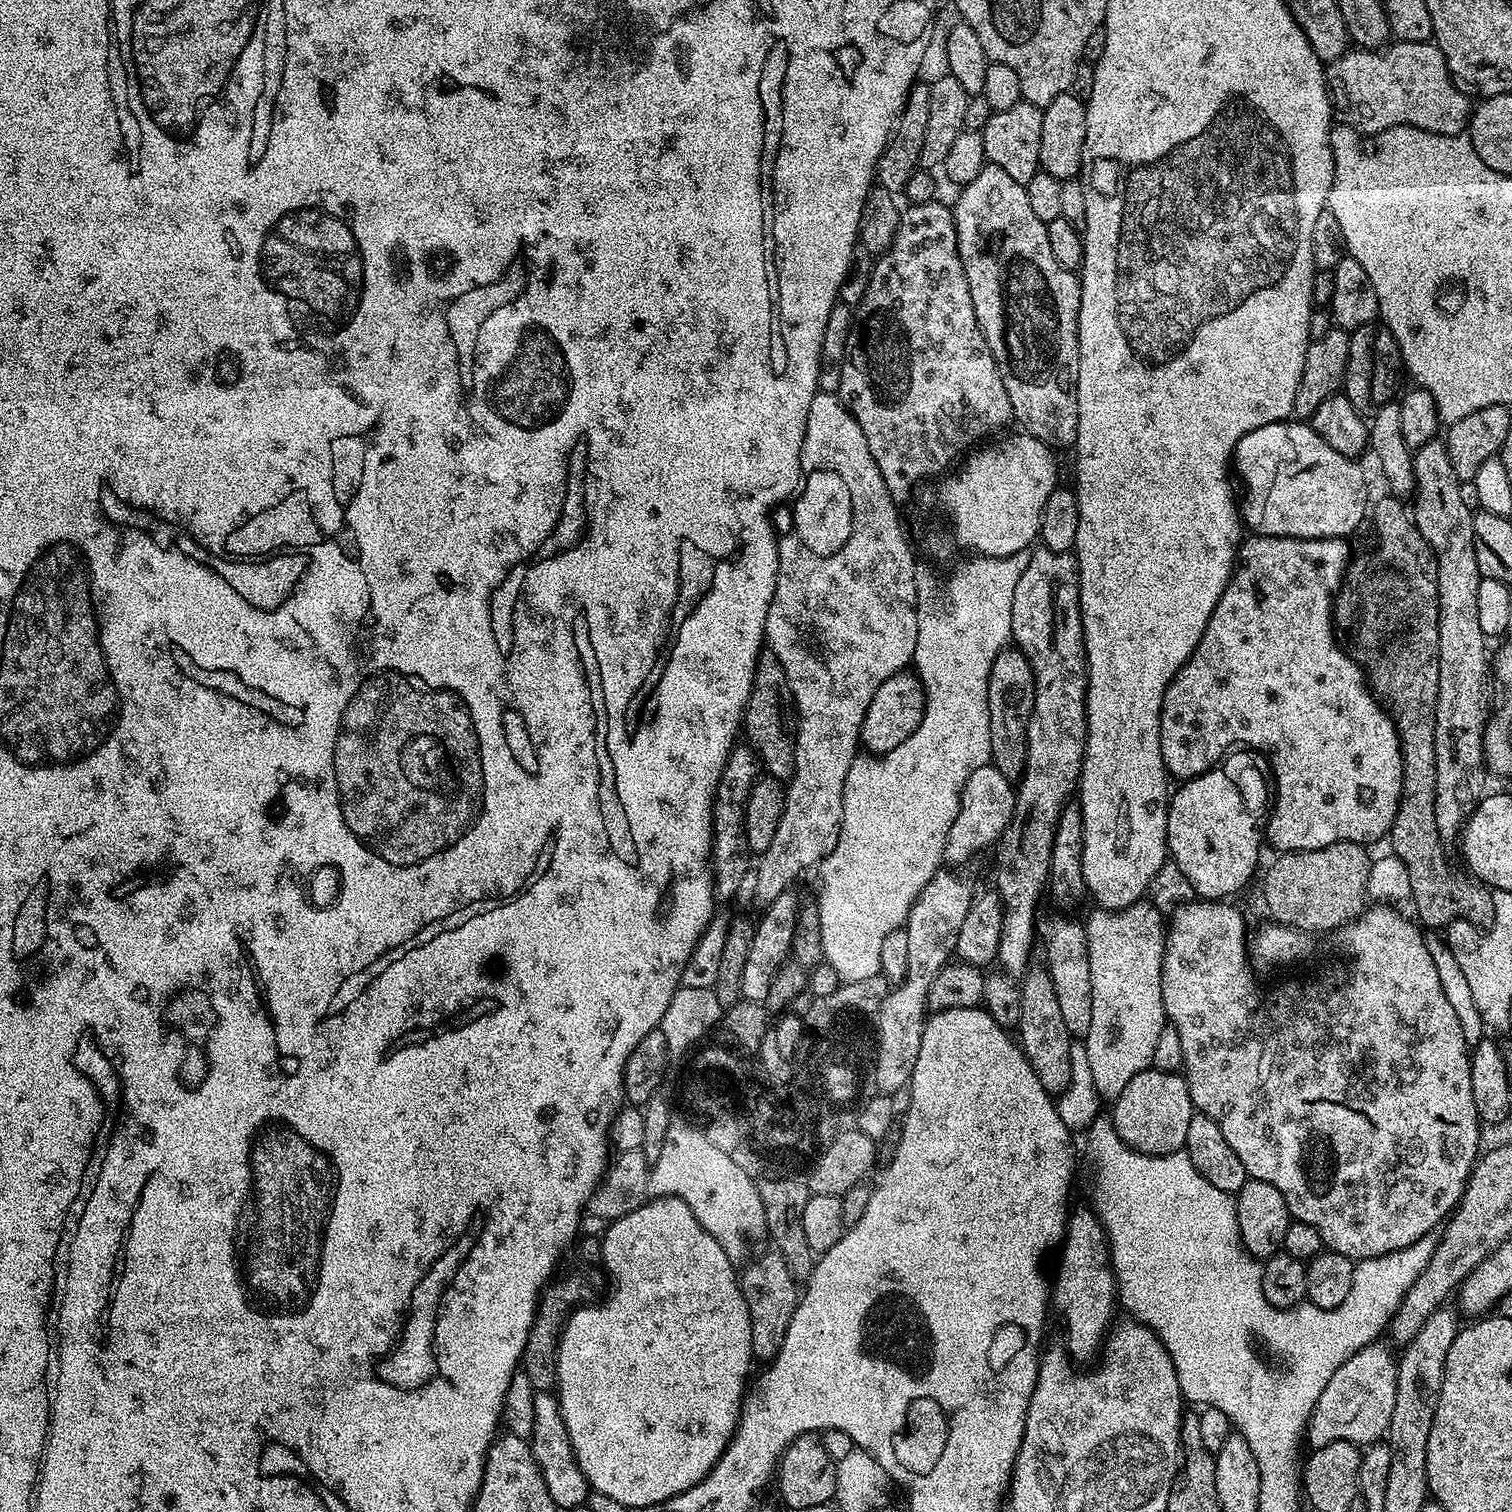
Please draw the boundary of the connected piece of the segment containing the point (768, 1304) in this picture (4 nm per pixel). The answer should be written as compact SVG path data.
M778 1250L771 1251L754 1257L752 1261L749 1259L743 1265L745 1268L742 1268L742 1275L739 1277L740 1289L744 1291L744 1297L750 1310L752 1355L761 1362L773 1360L778 1354L786 1330L790 1326L790 1318L798 1303L797 1277L792 1275L784 1255Z

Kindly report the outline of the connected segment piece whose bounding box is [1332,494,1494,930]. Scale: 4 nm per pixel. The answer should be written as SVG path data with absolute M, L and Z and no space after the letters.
M1392 494L1387 495L1374 504L1376 545L1373 546L1372 552L1358 557L1357 560L1355 557L1349 563L1344 573L1344 581L1340 583L1340 590L1332 606L1332 619L1337 633L1342 634L1344 651L1354 663L1364 669L1373 693L1386 701L1392 721L1396 724L1396 733L1400 736L1404 781L1400 805L1392 823L1390 841L1392 840L1391 851L1404 863L1408 871L1406 888L1410 893L1410 900L1412 896L1413 906L1416 907L1415 919L1428 930L1447 929L1448 925L1456 920L1468 920L1471 924L1479 925L1480 911L1483 908L1493 907L1493 893L1475 879L1467 875L1459 876L1448 865L1448 856L1444 853L1446 841L1440 836L1438 818L1434 816L1436 797L1434 726L1438 702L1438 634L1440 633L1438 562L1426 538L1422 538L1422 534L1417 530L1411 511L1400 501L1403 499Z

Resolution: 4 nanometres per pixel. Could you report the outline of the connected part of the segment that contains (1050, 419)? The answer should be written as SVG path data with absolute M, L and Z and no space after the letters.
M985 164L982 174L974 178L974 182L963 185L959 189L960 197L954 203L954 215L956 218L956 233L958 234L958 254L966 274L966 282L970 286L970 298L974 302L974 314L978 318L978 326L990 346L990 354L994 354L994 362L998 366L998 374L1002 374L1002 386L1006 386L1006 398L1010 398L1010 406L1015 423L1020 423L1027 435L1038 438L1043 444L1059 450L1067 446L1075 445L1078 434L1078 398L1076 387L1078 386L1078 370L1080 369L1080 347L1078 346L1078 314L1080 313L1080 281L1076 272L1068 272L1062 266L1058 266L1058 258L1054 258L1050 251L1050 238L1048 226L1038 219L1030 207L1030 201L1026 199L1024 185L1014 182L1006 170L1002 170L993 164Z

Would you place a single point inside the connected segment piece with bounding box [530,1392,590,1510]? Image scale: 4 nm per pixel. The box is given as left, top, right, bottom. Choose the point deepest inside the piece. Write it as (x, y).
(550, 1441)

